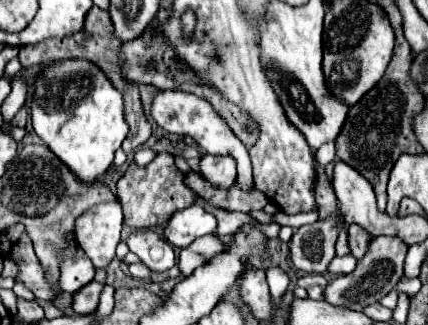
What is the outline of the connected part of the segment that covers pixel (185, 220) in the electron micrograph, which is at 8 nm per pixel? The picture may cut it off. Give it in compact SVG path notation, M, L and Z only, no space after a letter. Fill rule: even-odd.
M193 203L191 207L171 215L165 227L165 239L175 247L187 247L199 237L213 235L217 231L215 215L207 213L201 205Z

